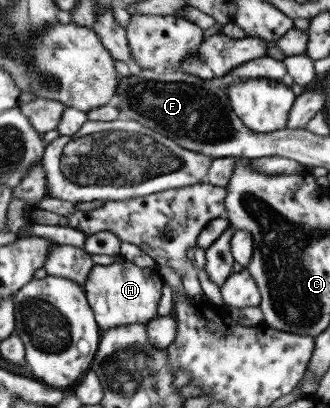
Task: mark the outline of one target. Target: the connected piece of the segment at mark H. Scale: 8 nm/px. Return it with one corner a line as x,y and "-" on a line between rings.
119,260
108,265
92,265
83,289
94,320
101,331
126,325
145,325
157,317
156,306
160,300
163,280
150,267
140,268
132,261

